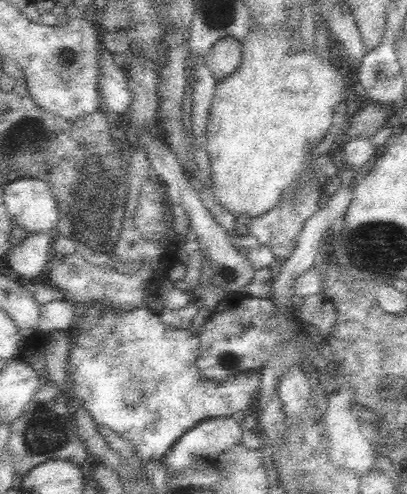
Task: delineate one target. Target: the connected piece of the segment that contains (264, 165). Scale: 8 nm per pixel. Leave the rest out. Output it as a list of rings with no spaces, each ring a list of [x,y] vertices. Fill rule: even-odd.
[[[278,29],[273,31],[256,31],[254,34],[250,34],[251,42],[243,44],[241,63],[238,69],[232,76],[224,78],[223,81],[216,83],[215,93],[213,96],[210,118],[208,119],[207,131],[204,136],[203,145],[207,149],[208,158],[210,160],[210,175],[209,180],[213,183],[212,196],[215,197],[216,203],[220,204],[226,212],[231,212],[238,218],[238,220],[247,221],[251,218],[261,217],[262,214],[266,214],[268,210],[274,208],[282,196],[287,194],[289,190],[295,188],[298,184],[298,179],[304,175],[308,175],[313,172],[314,161],[317,160],[314,154],[314,148],[322,142],[322,138],[326,135],[330,124],[332,124],[332,116],[334,109],[340,102],[346,100],[344,98],[344,78],[342,74],[338,72],[337,68],[334,68],[330,64],[330,60],[327,57],[325,51],[321,51],[316,47],[311,49],[299,48],[298,54],[290,53],[291,40],[298,38],[293,35],[290,40],[286,39]]]

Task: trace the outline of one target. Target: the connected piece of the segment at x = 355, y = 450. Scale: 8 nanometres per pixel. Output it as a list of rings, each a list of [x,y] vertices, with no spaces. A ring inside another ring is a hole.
[[[341,384],[338,390],[330,396],[323,421],[329,440],[329,453],[336,466],[344,466],[354,474],[360,475],[365,475],[374,469],[375,442],[380,442],[380,440],[378,440],[378,428],[372,418],[362,405],[356,403],[356,395],[349,385]]]

